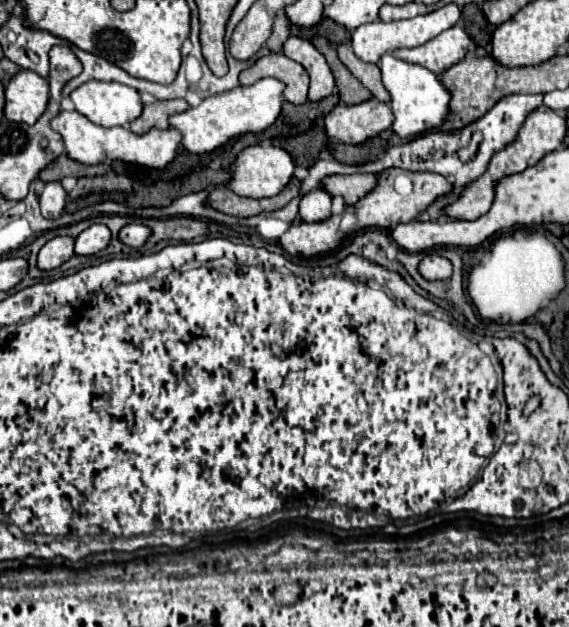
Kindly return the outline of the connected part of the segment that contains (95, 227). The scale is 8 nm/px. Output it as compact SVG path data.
M92 224L82 234L78 234L74 250L76 250L78 256L96 254L96 252L104 250L110 244L110 238L112 238L112 234L110 234L108 226L104 226L104 224Z

